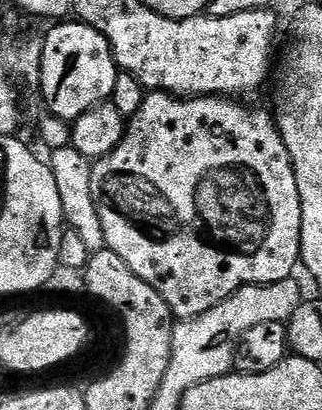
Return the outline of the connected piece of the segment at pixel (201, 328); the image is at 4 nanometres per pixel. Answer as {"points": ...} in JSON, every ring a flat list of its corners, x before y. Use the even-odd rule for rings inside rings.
{"points":[[289,277,268,286,243,286,233,292,230,304,215,306,199,318,180,321,171,332,172,366,165,372,164,383,179,382,178,389,185,391,228,373,237,358,237,343,249,328,257,328,257,324,266,322,286,322,304,301,305,294,299,291,295,281,294,277],[190,350,195,350,195,358,187,355]]}

